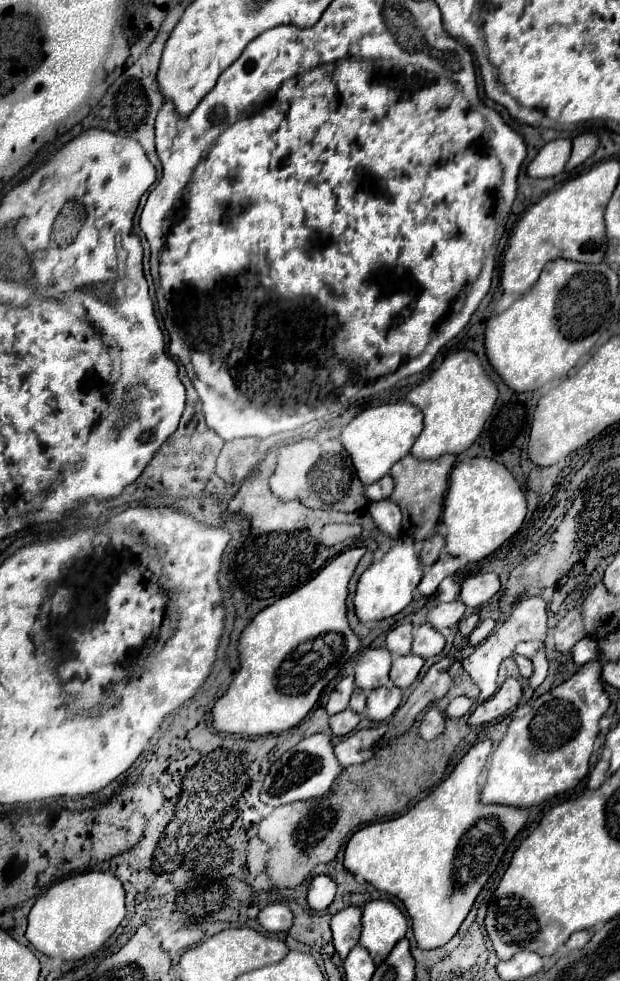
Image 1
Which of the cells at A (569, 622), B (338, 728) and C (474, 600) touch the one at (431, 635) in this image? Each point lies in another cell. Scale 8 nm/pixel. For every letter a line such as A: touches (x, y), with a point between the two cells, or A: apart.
A: apart
B: apart
C: apart

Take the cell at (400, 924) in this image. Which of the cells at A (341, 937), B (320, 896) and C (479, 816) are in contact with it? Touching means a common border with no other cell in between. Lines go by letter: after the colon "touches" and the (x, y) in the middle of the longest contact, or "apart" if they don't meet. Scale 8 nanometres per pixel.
A: touches (361, 926)
B: apart
C: touches (406, 917)

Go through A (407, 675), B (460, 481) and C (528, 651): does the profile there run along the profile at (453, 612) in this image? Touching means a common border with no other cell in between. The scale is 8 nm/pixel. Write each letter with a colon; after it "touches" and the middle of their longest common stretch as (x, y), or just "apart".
A: apart
B: apart
C: apart

